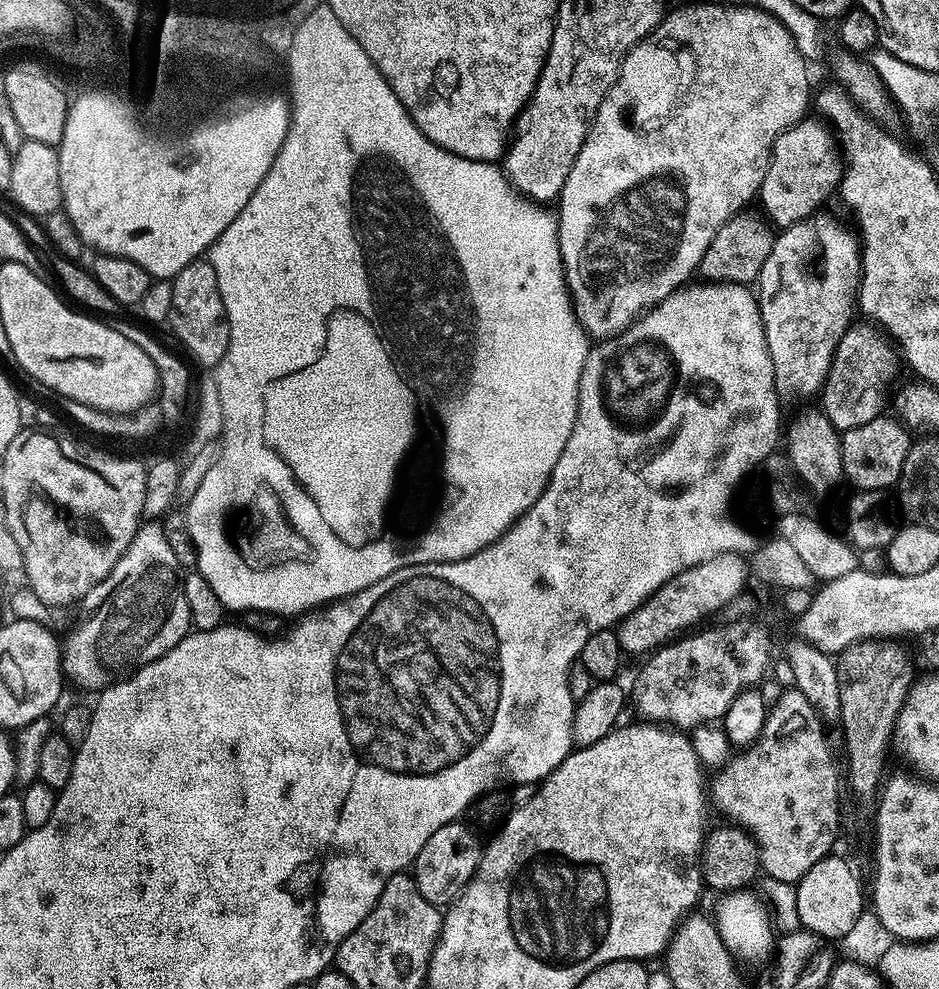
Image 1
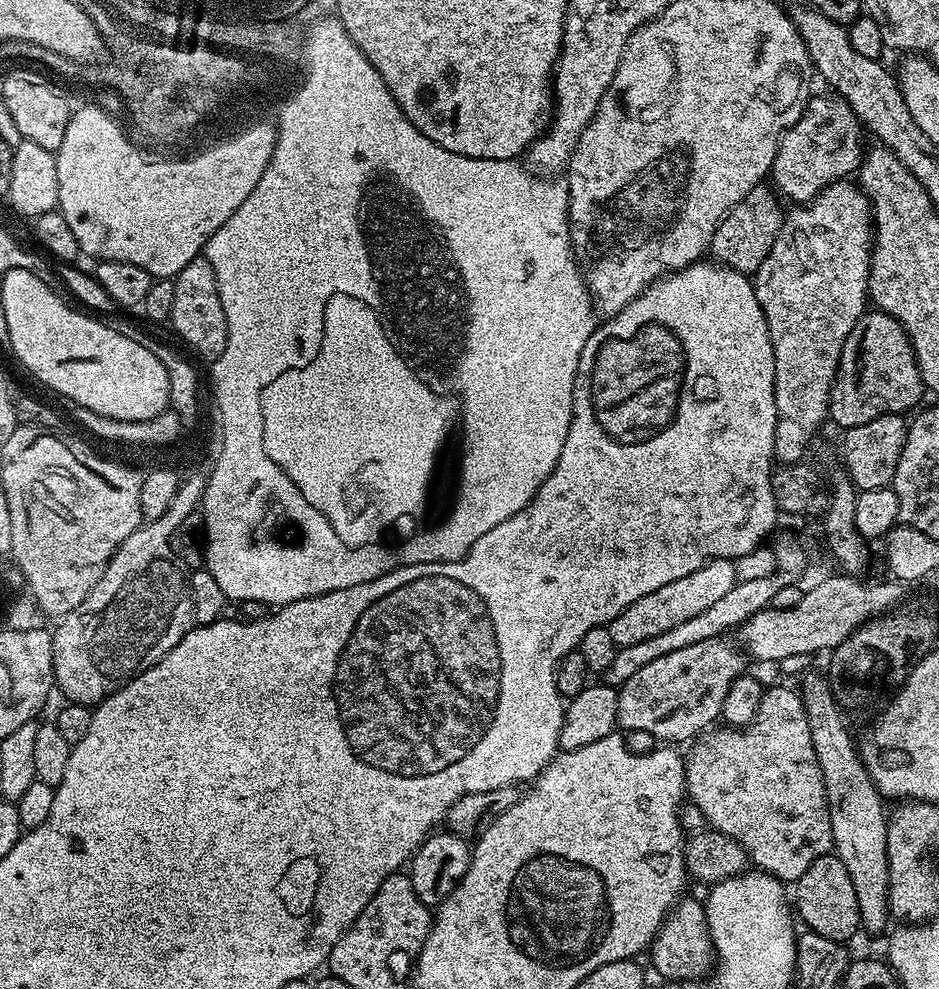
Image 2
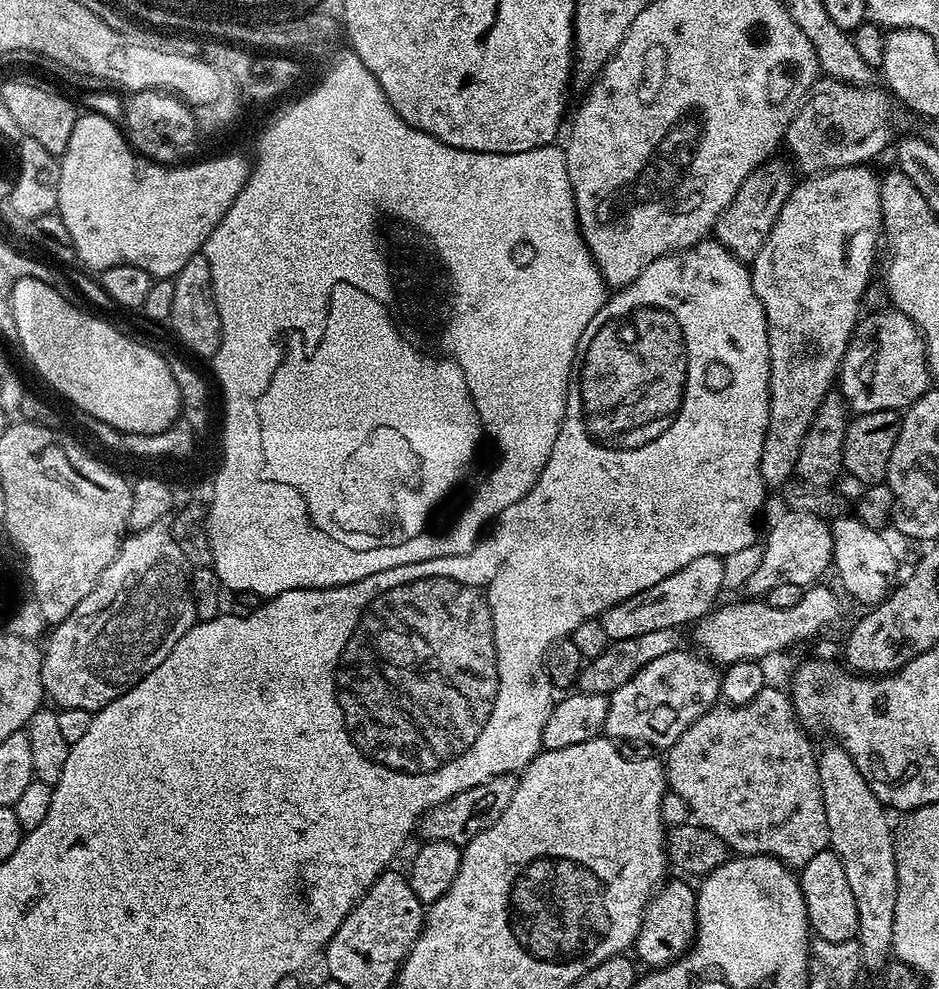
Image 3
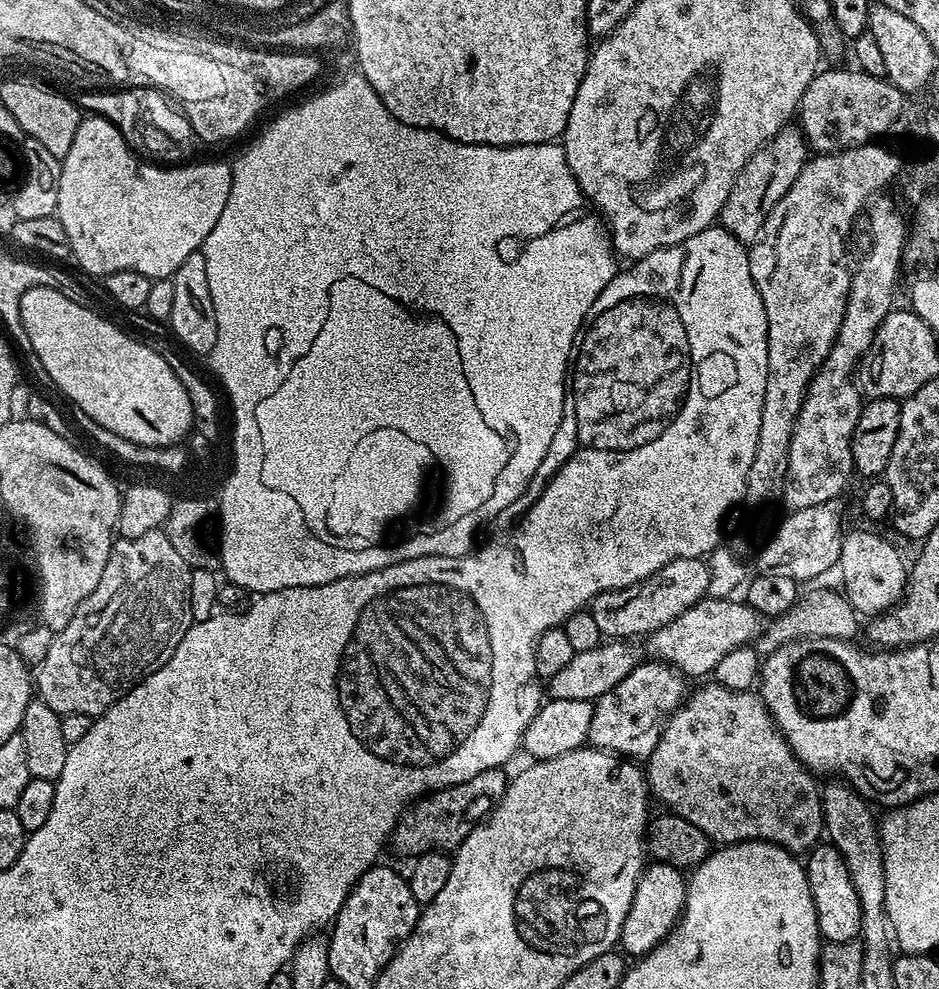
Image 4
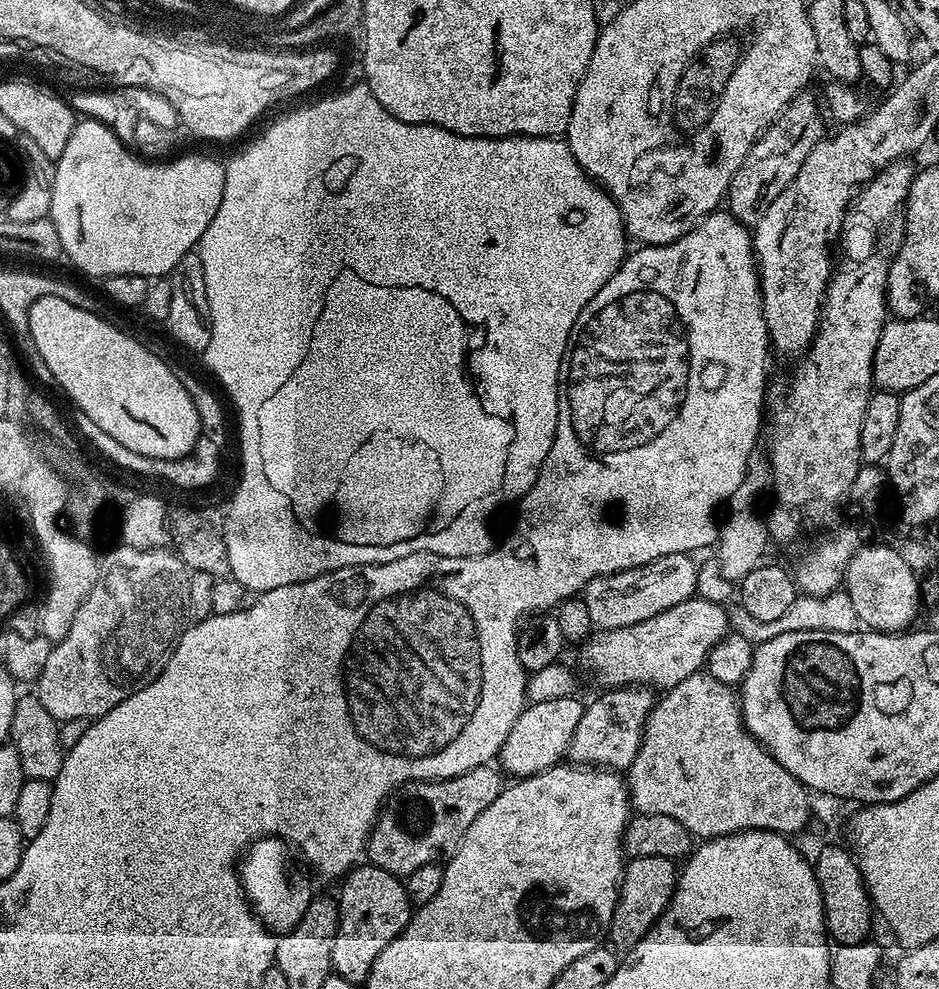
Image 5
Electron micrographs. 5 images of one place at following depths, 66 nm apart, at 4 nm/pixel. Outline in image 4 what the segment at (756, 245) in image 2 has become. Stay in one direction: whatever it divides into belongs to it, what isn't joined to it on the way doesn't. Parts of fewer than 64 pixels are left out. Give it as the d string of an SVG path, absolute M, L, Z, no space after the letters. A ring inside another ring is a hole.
M789 126L783 128L776 137L766 146L759 148L742 166L738 178L734 178L734 186L730 186L730 198L722 206L718 217L719 223L734 238L738 238L746 246L751 246L759 240L762 234L762 226L766 226L766 218L774 206L794 186L794 178L802 174L804 165L810 159L808 141L804 139L799 127Z

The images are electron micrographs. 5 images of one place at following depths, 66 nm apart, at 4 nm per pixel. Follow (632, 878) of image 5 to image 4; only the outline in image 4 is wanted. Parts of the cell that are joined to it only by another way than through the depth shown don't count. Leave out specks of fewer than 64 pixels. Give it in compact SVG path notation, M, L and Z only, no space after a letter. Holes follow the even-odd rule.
M659 862L649 863L636 887L636 897L630 904L630 914L626 914L626 922L622 922L619 947L629 957L632 955L632 958L645 956L650 950L657 948L671 934L683 915L687 893L686 876L681 869Z

